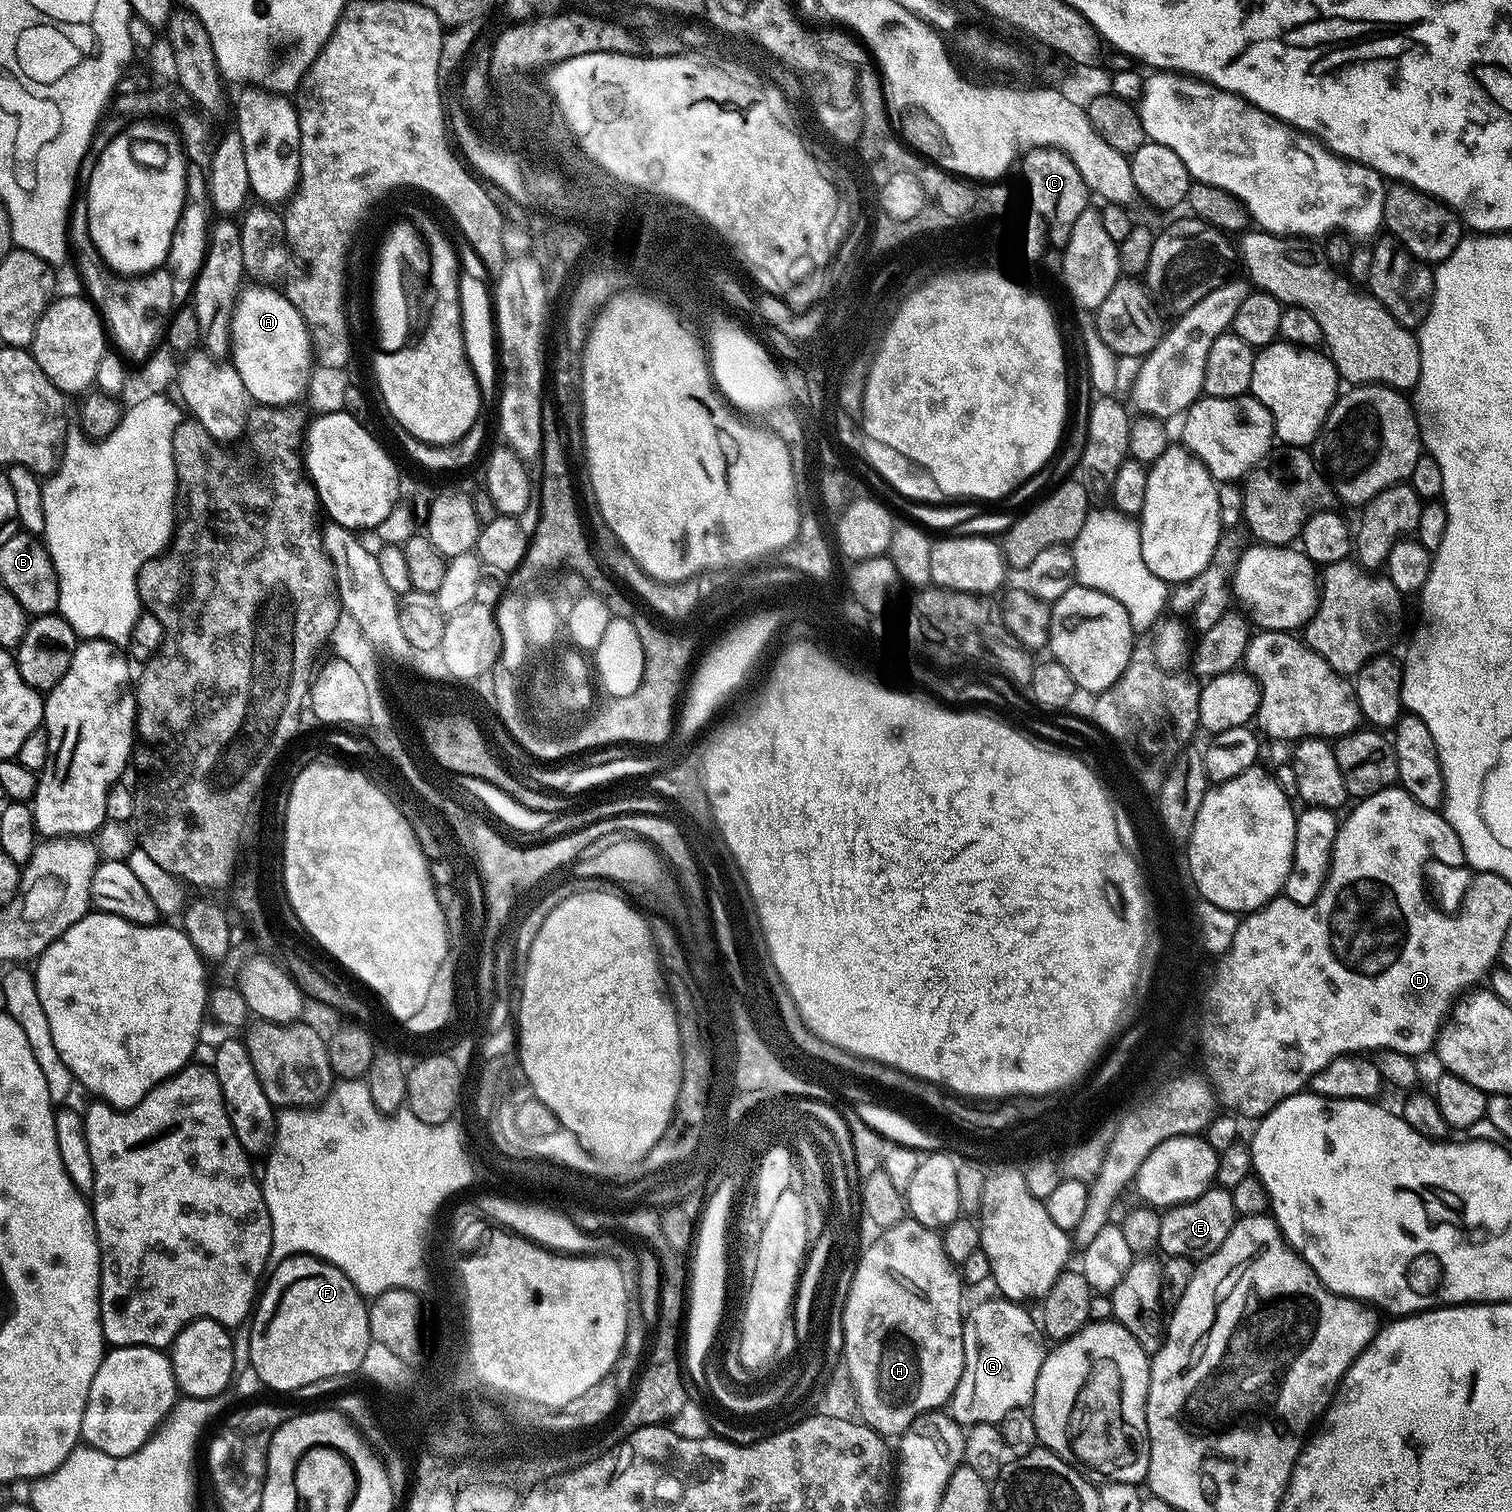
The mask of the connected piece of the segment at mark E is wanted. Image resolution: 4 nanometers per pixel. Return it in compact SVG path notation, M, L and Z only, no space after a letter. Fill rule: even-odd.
M1219 1186L1207 1188L1198 1198L1185 1204L1176 1204L1161 1215L1158 1230L1159 1251L1164 1251L1165 1257L1181 1256L1199 1262L1214 1254L1214 1250L1218 1250L1222 1242L1226 1242L1226 1234L1230 1234L1237 1219L1231 1191Z

